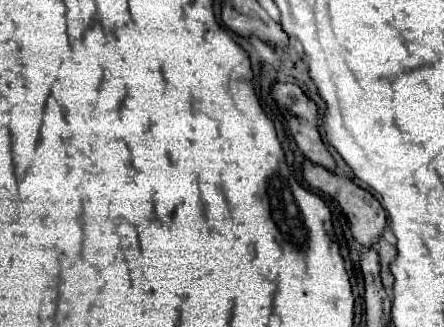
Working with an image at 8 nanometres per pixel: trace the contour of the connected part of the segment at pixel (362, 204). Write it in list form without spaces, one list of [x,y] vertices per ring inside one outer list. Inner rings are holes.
[[[305,162],[301,166],[301,174],[305,178],[305,182],[317,190],[321,190],[323,194],[331,196],[339,208],[343,210],[343,214],[347,216],[347,222],[349,222],[349,228],[353,232],[353,238],[361,244],[361,246],[375,246],[377,244],[377,236],[383,232],[385,228],[385,222],[387,222],[387,216],[385,216],[385,210],[383,206],[373,198],[371,192],[367,192],[365,188],[353,184],[347,176],[341,176],[341,174],[335,174],[335,172],[329,172],[325,170],[323,166],[317,166],[317,164],[311,164],[311,162]]]

